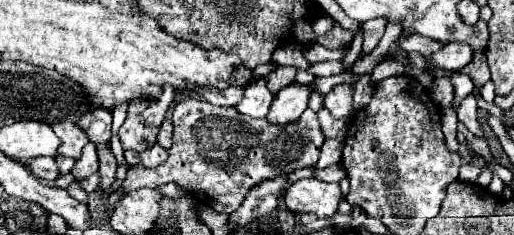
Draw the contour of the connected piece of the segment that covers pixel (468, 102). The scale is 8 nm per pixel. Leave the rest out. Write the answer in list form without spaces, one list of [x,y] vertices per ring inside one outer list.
[[[469,94],[467,98],[461,100],[461,104],[457,108],[457,116],[459,116],[459,122],[463,122],[467,126],[469,132],[473,132],[475,136],[483,138],[483,128],[477,122],[477,100],[475,100],[473,94]]]

